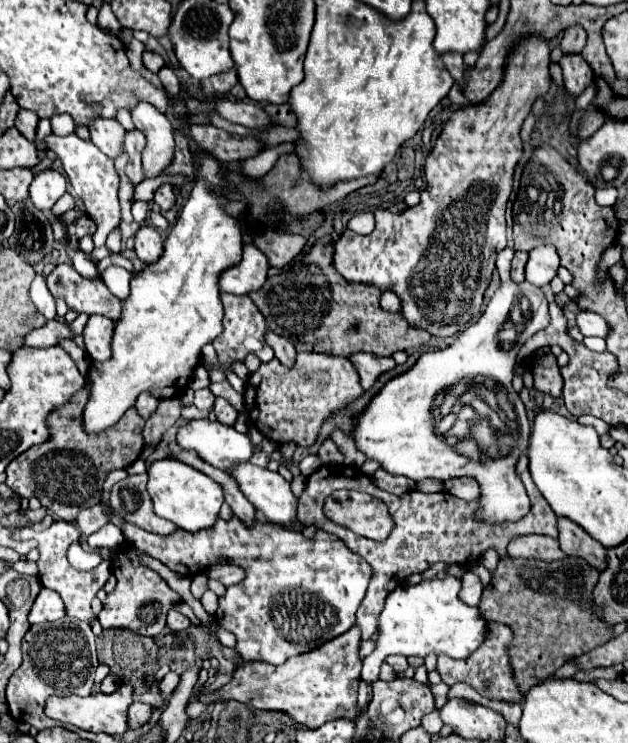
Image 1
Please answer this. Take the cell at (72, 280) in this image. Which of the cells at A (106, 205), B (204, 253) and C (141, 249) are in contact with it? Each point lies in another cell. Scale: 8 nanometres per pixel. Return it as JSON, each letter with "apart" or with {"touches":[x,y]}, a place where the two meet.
{"A":"apart","B":{"touches":[120,312]},"C":"apart"}

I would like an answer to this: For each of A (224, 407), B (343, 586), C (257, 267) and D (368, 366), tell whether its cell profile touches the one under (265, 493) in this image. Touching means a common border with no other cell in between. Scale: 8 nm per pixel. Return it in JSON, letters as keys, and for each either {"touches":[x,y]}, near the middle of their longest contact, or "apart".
{"A":"apart","B":{"touches":[279,524]},"C":"apart","D":"apart"}

